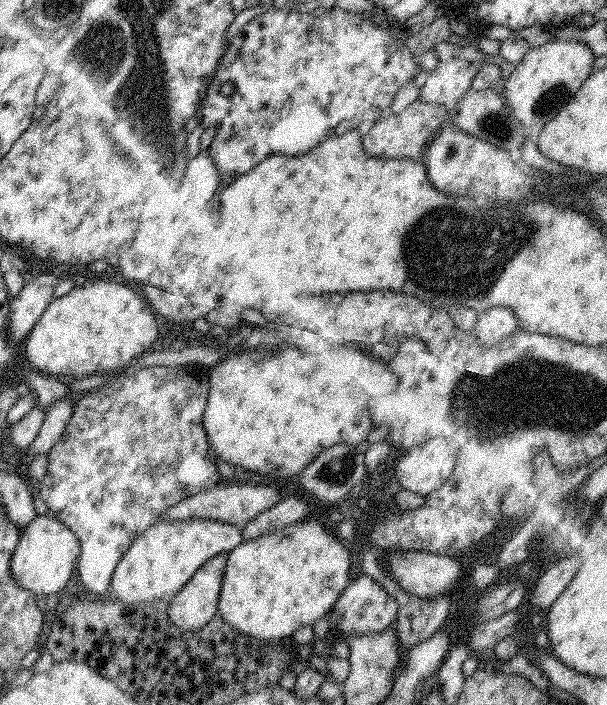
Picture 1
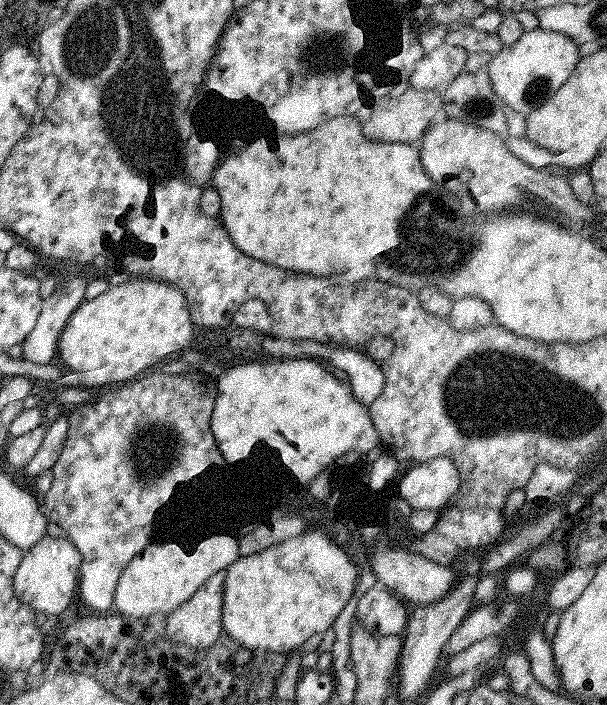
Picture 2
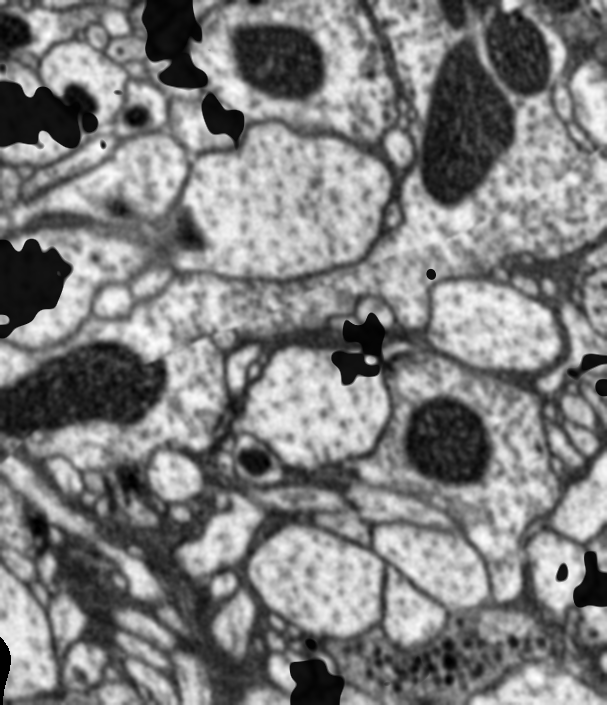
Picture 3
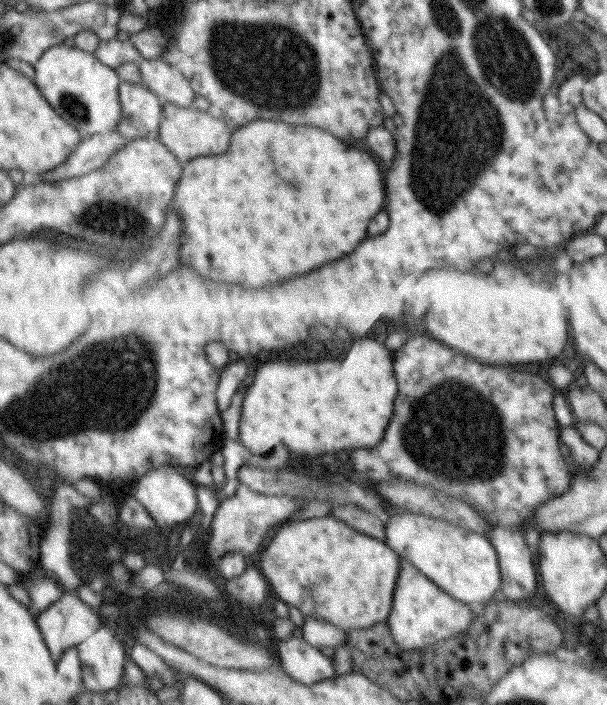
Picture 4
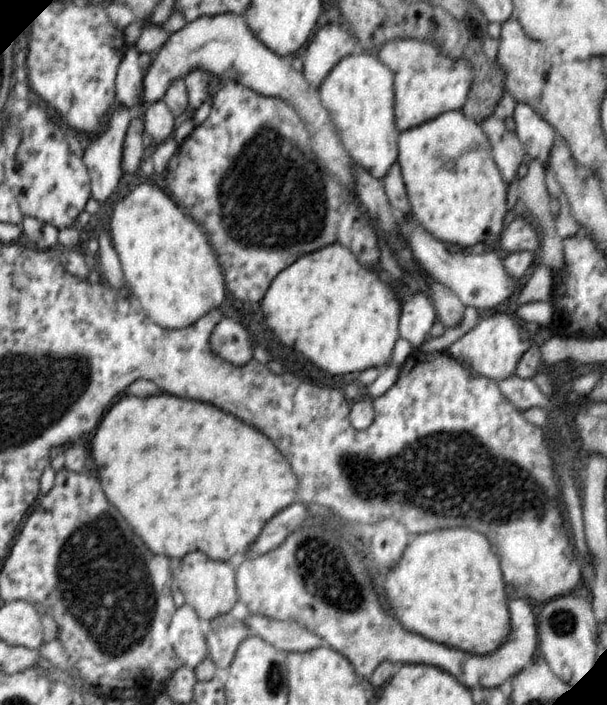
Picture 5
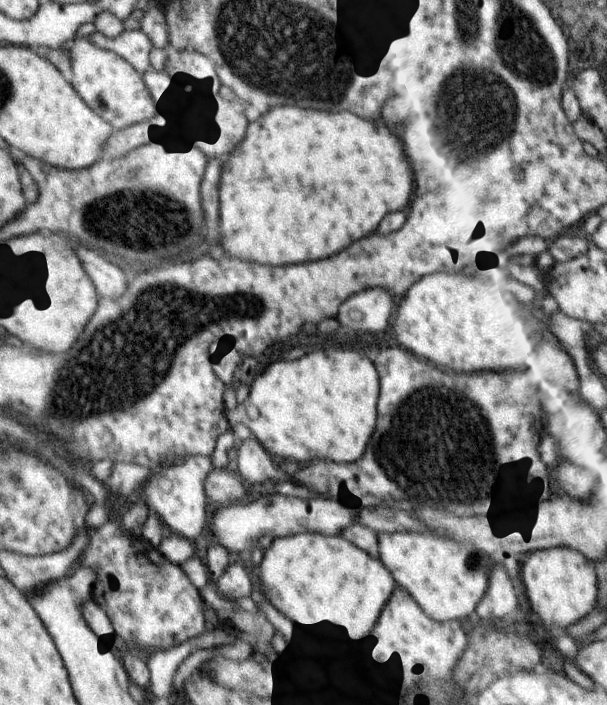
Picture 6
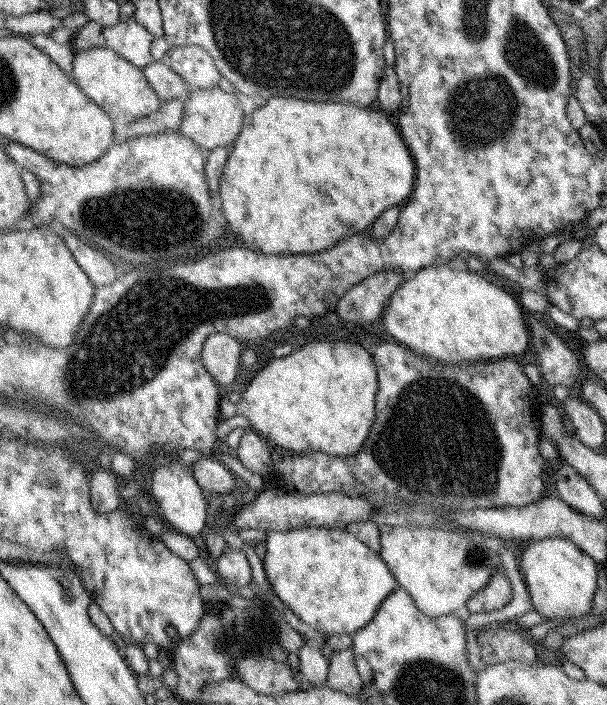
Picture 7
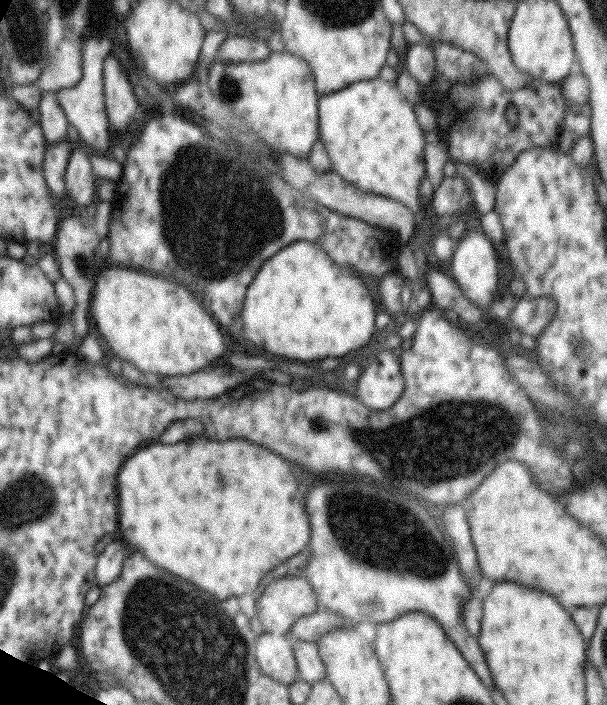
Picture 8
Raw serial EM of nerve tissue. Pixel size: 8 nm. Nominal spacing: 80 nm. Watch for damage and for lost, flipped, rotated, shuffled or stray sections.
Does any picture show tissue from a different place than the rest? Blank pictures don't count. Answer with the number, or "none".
none

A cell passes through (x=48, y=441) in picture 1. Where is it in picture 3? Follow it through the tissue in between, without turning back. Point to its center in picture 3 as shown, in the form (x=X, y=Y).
(x=559, y=444)

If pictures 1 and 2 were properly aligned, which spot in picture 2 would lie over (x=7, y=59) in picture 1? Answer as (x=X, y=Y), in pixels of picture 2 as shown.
(x=11, y=56)

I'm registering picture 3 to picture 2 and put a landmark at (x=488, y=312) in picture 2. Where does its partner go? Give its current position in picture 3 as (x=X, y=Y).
(x=98, y=311)

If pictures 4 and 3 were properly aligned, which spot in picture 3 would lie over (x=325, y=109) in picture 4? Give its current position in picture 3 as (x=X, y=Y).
(x=335, y=103)

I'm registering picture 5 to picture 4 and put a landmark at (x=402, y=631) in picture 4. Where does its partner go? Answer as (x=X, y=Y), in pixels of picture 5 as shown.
(x=448, y=89)

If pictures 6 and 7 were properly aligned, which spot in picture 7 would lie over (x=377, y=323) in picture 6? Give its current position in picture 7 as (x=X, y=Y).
(x=374, y=318)

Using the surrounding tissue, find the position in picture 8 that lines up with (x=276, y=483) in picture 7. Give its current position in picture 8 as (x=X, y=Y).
(x=385, y=247)

